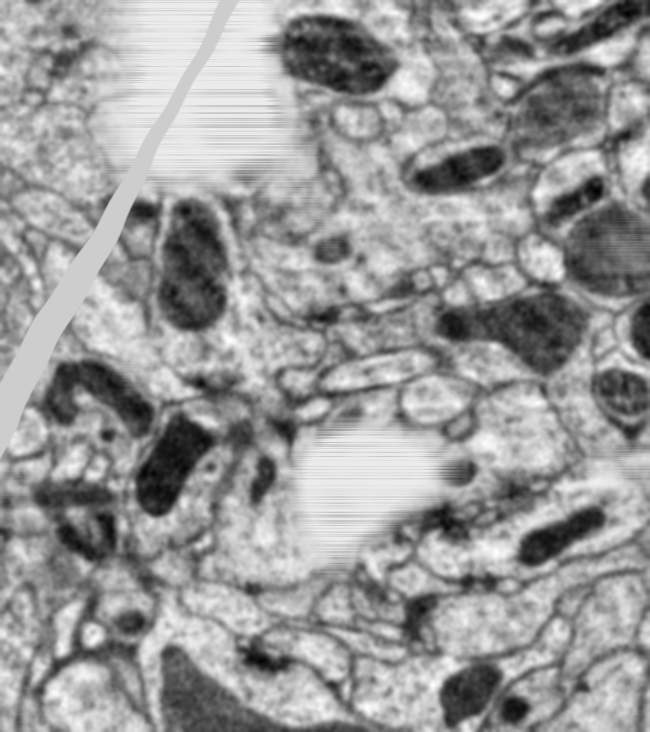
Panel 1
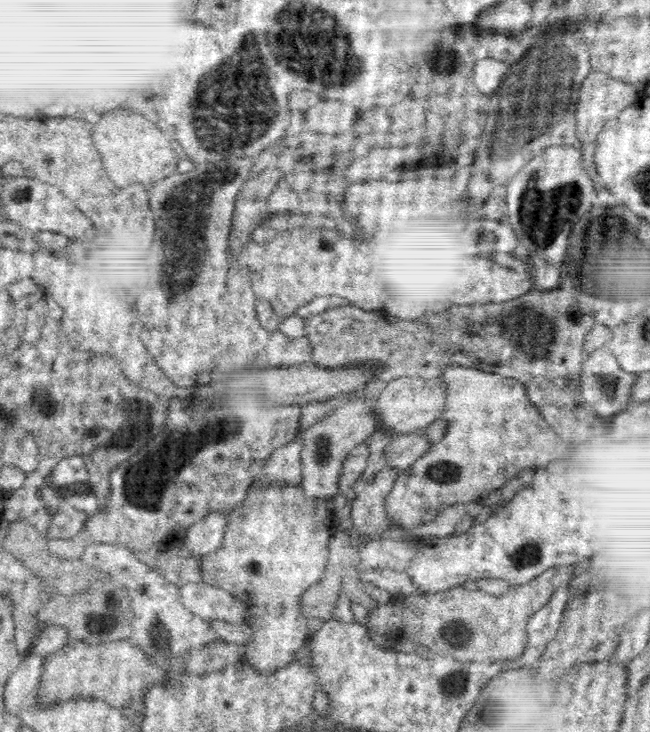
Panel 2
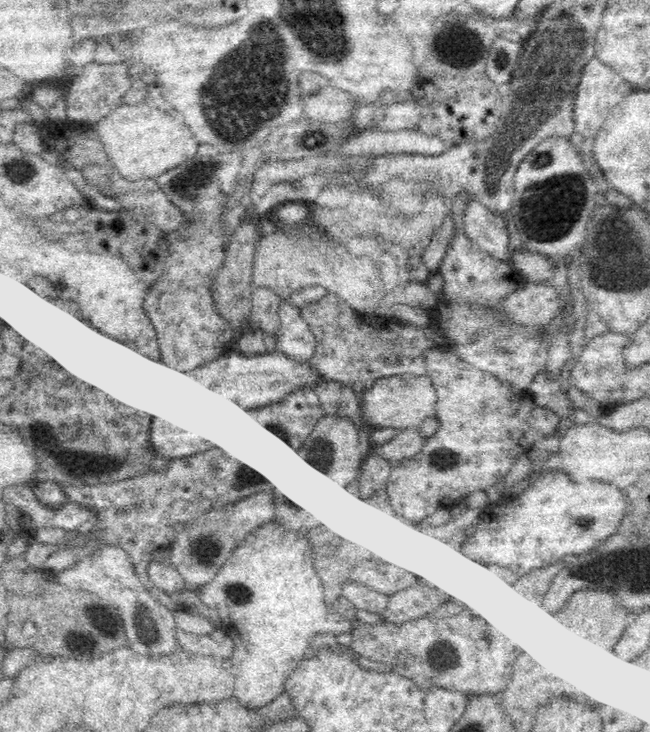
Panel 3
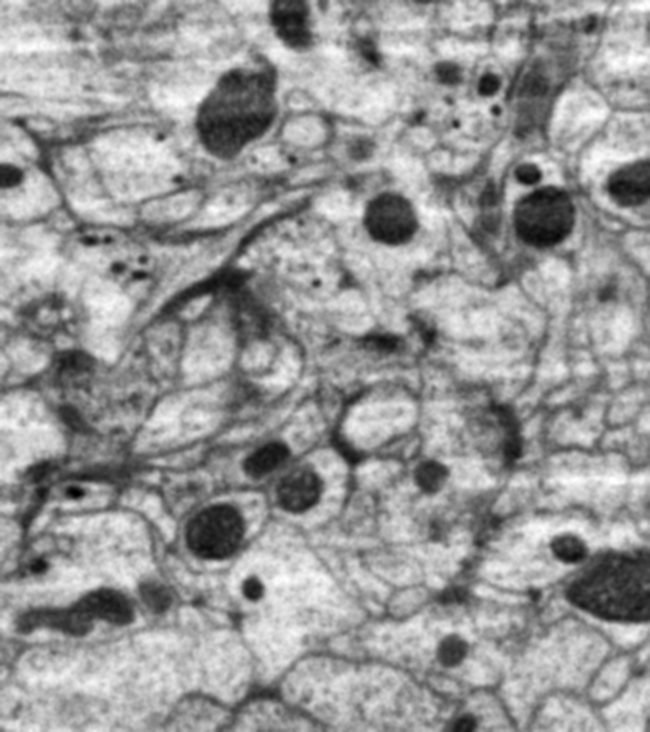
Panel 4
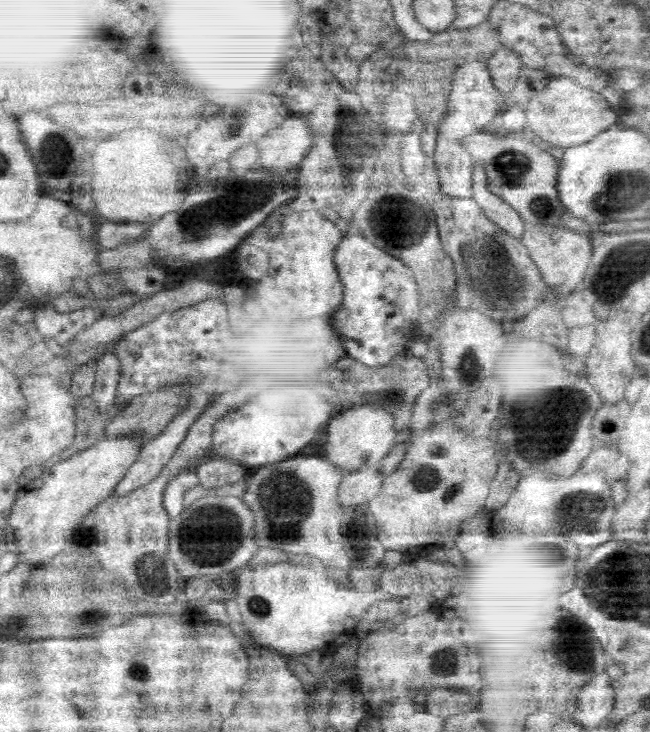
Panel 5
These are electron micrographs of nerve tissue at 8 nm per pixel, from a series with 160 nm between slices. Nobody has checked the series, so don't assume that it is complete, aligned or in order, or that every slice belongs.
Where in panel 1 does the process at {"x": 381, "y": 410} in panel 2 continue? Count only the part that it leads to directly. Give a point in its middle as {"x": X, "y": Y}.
{"x": 433, "y": 399}

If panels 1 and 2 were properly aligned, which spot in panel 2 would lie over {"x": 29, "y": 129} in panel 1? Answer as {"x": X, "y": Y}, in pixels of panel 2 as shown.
{"x": 32, "y": 131}

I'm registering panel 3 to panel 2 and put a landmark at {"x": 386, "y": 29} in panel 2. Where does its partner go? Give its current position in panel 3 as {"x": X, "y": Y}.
{"x": 399, "y": 8}

